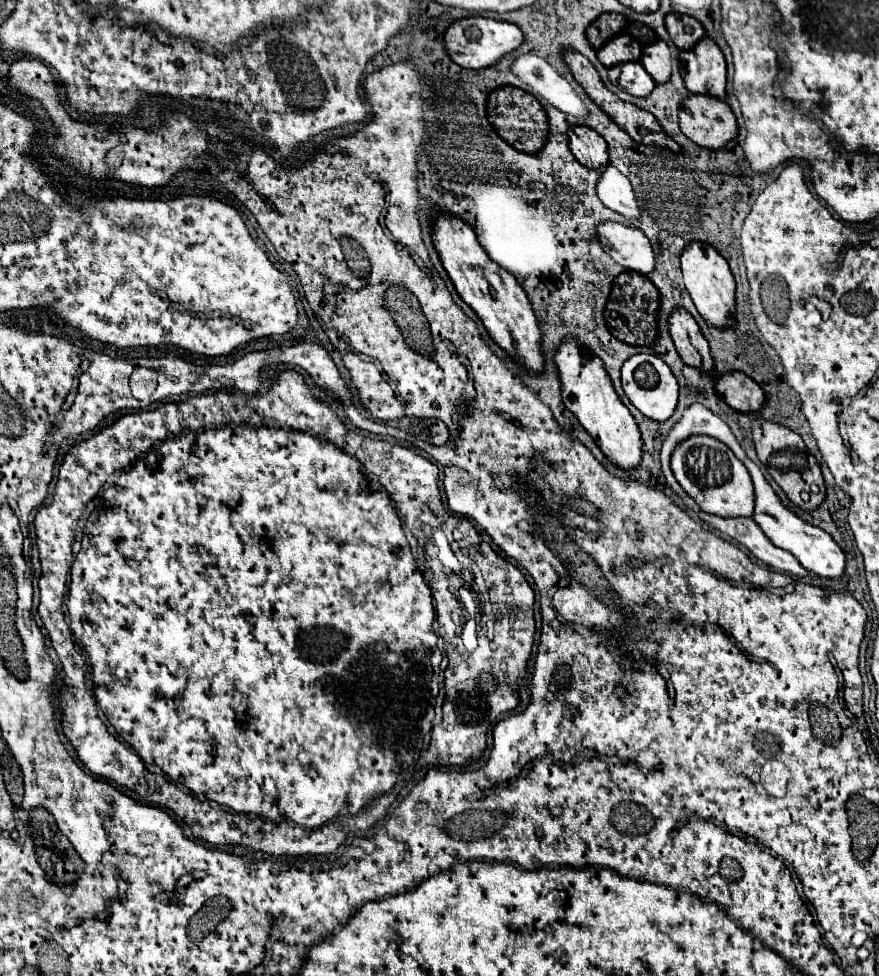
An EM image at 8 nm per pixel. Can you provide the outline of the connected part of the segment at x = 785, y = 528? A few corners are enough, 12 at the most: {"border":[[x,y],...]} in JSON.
{"border":[[736,440],[756,492],[754,520],[778,548],[822,578],[846,556],[824,530],[790,512]]}

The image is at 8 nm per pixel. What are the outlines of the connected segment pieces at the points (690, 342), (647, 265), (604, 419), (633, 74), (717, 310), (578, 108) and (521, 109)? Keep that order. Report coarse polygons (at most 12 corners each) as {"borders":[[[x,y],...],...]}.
{"borders":[[[686,310],[670,316],[670,334],[684,364],[714,372],[710,346]],[[598,226],[604,250],[626,270],[654,272],[654,252],[640,228]],[[558,348],[562,400],[602,454],[630,472],[642,434],[604,364]],[[640,62],[610,68],[610,82],[632,96],[648,96],[656,82]],[[708,244],[682,252],[684,284],[708,326],[736,324],[736,282]],[[530,54],[512,72],[564,114],[584,118],[584,100],[546,60]],[[516,86],[490,92],[490,124],[518,152],[546,146],[550,122]]]}

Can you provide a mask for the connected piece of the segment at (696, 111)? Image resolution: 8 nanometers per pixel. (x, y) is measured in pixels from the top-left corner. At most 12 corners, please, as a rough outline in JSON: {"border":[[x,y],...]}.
{"border":[[692,94],[680,130],[698,146],[722,150],[738,136],[730,106]]}

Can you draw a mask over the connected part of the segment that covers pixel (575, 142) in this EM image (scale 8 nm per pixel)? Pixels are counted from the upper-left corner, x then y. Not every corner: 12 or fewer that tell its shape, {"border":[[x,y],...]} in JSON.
{"border":[[586,126],[568,132],[570,150],[582,166],[608,166],[608,144]]}

